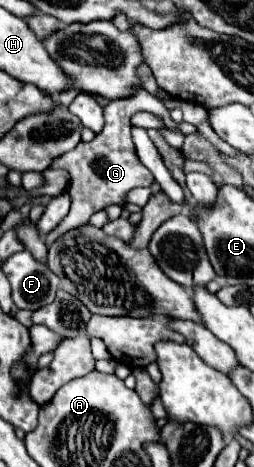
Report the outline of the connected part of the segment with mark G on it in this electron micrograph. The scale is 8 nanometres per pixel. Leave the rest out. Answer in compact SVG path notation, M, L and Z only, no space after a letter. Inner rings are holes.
M147 90L139 92L139 96L131 96L131 100L109 102L105 106L105 128L103 128L103 132L99 136L95 136L91 142L81 142L75 150L63 154L59 160L55 160L55 166L51 166L51 168L63 168L71 174L69 194L73 198L73 204L71 204L69 216L65 216L61 220L61 224L45 236L47 244L53 244L57 240L57 236L61 236L63 232L67 232L71 228L79 228L79 224L85 224L89 220L89 216L97 210L103 210L111 204L125 206L125 198L127 198L129 190L133 190L137 186L151 186L155 182L153 174L139 162L139 158L135 154L133 140L131 140L129 118L139 110L147 110L147 112L155 114L163 120L168 130L178 132L179 124L171 120L170 111L163 106L161 100L151 96Z

